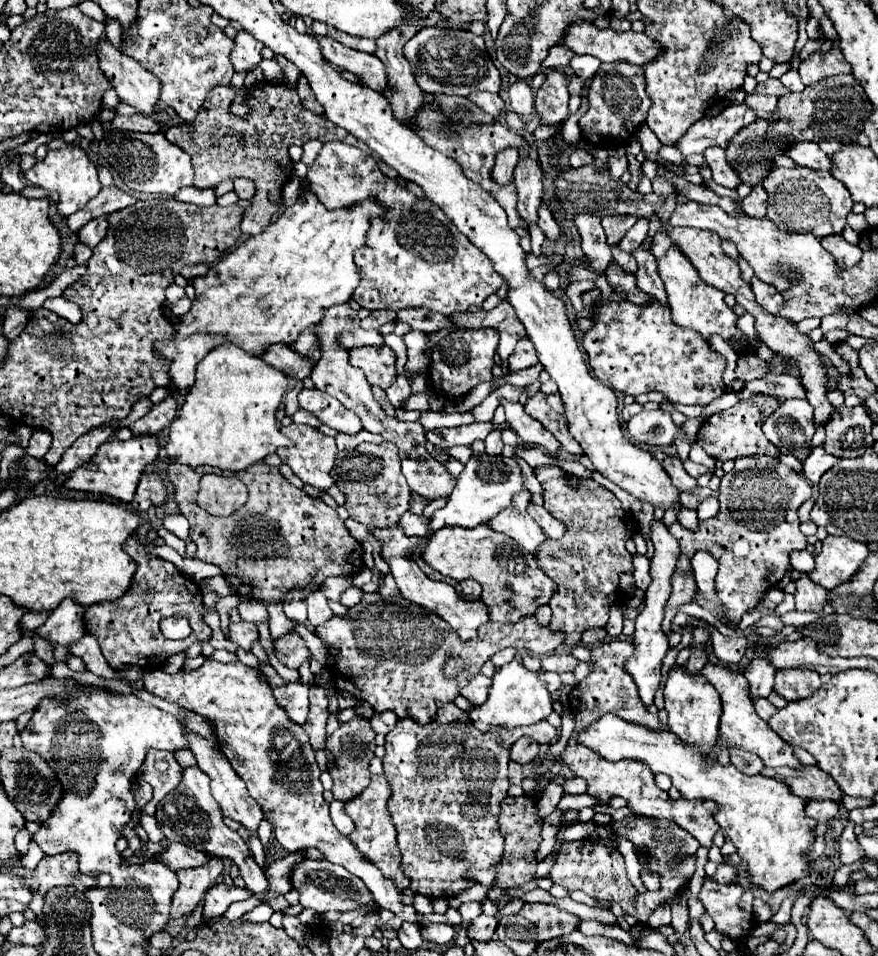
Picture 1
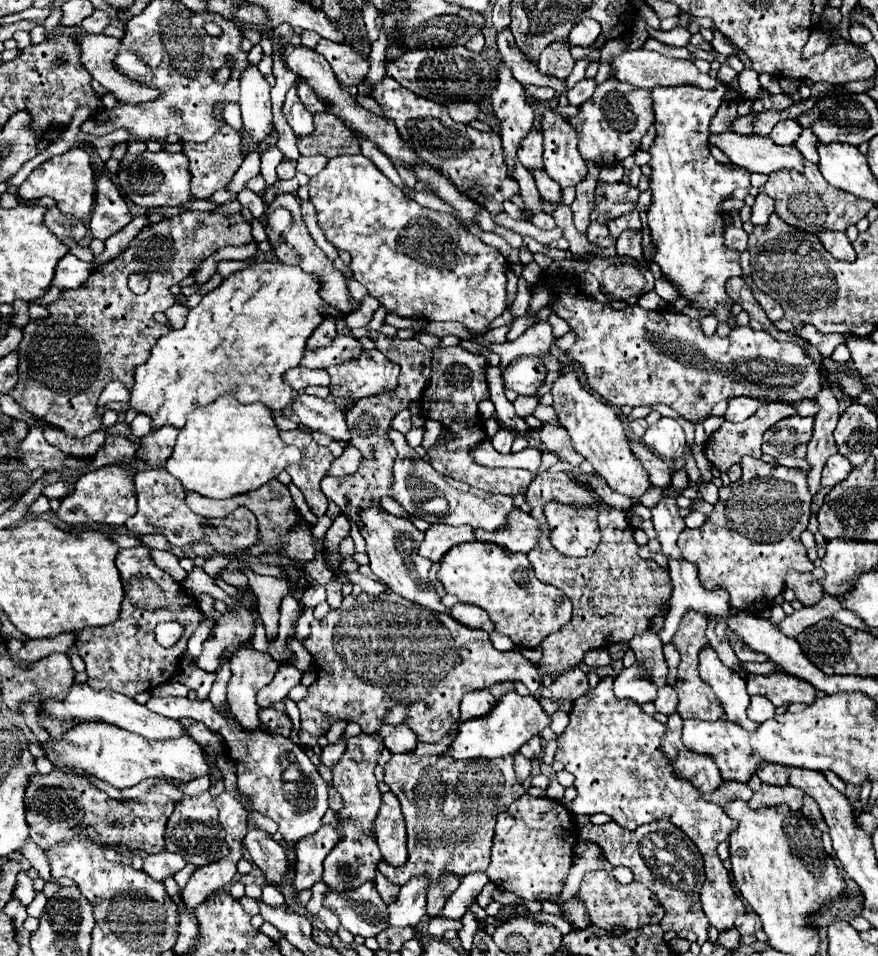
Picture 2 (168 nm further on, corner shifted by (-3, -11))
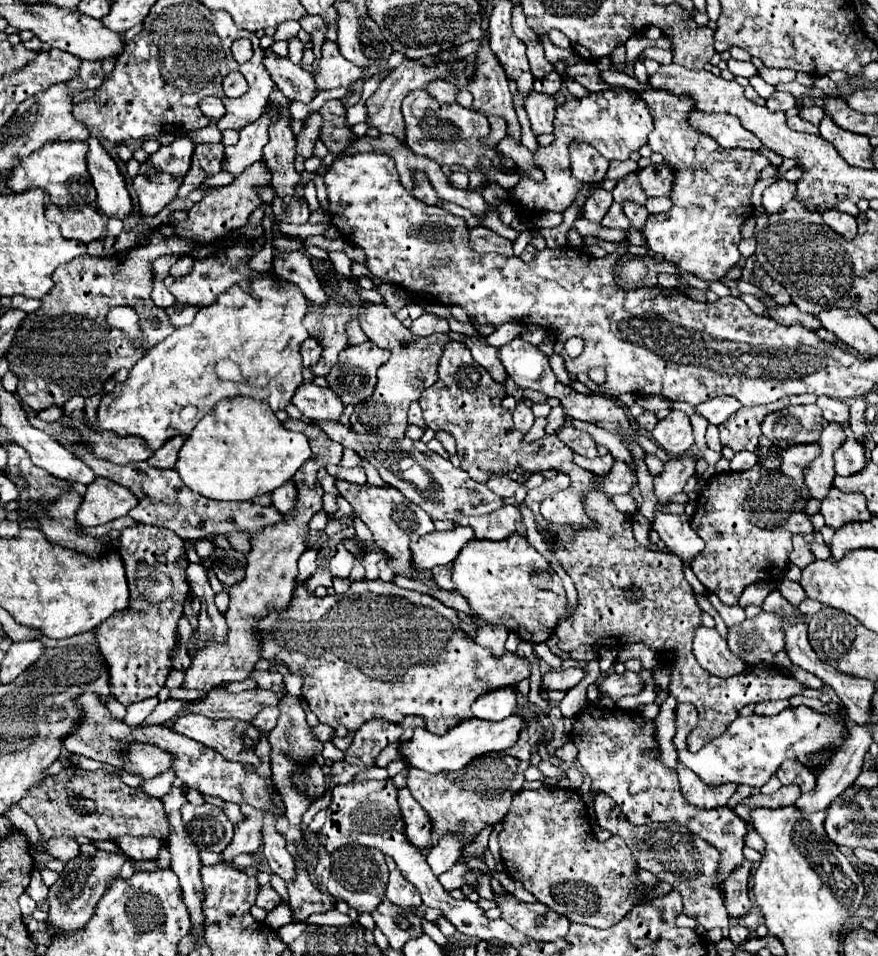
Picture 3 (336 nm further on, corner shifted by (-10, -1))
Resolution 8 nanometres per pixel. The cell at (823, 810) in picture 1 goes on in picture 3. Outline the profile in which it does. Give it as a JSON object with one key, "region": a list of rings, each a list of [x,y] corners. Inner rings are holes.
{"region":[[[799,760],[783,762],[783,766],[779,766],[775,776],[781,780],[781,784],[797,784],[801,788],[801,792],[813,792],[817,786],[815,776]]]}

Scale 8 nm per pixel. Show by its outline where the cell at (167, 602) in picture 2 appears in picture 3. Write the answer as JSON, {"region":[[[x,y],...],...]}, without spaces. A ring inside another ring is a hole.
{"region":[[[135,524],[133,528],[127,528],[121,532],[119,544],[121,544],[119,554],[127,566],[127,580],[129,580],[129,592],[131,592],[129,606],[127,610],[107,618],[99,628],[93,630],[93,634],[97,640],[99,652],[107,662],[111,692],[121,704],[129,706],[133,702],[157,696],[169,672],[173,670],[169,652],[177,646],[177,622],[183,614],[183,602],[185,598],[189,598],[189,584],[185,578],[185,566],[187,566],[185,542],[177,534],[171,534],[171,530]]]}

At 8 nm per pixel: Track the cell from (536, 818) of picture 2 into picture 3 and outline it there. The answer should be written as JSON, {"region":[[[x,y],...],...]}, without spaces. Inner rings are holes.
{"region":[[[559,786],[521,790],[513,796],[499,836],[507,874],[521,882],[541,904],[567,916],[571,922],[607,928],[619,922],[635,904],[637,862],[627,844],[611,836],[607,842],[593,838],[581,794]]]}

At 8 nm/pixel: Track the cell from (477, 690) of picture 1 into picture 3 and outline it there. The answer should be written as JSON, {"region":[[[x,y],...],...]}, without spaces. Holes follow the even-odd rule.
{"region":[[[497,688],[487,694],[481,694],[473,702],[473,714],[477,718],[487,718],[487,720],[499,720],[511,710],[515,710],[517,698],[515,698],[515,688]]]}

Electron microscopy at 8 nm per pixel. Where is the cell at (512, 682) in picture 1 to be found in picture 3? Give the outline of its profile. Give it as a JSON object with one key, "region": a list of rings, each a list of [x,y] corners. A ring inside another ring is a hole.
{"region":[[[529,706],[521,708],[519,714],[511,714],[499,722],[491,722],[491,720],[481,720],[481,718],[471,718],[467,722],[461,722],[459,726],[453,726],[447,734],[437,736],[431,734],[423,728],[417,728],[413,738],[409,742],[403,742],[403,754],[405,760],[409,760],[415,768],[421,768],[425,772],[437,774],[441,770],[459,770],[465,764],[469,764],[473,758],[489,754],[489,752],[503,752],[511,746],[515,746],[515,742],[519,740],[519,732],[531,724],[531,722],[539,722],[539,714],[535,710],[531,710]]]}

